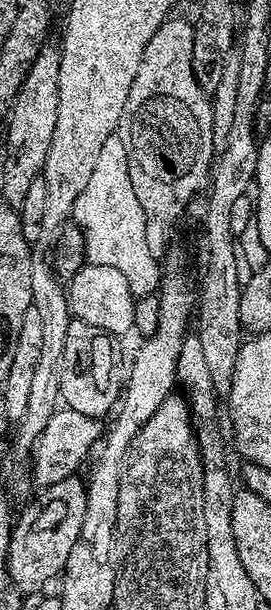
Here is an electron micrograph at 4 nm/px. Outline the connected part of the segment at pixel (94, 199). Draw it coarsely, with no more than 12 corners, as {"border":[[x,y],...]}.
{"border":[[124,141],[100,148],[72,219],[87,264],[120,269],[135,297],[159,290]]}

